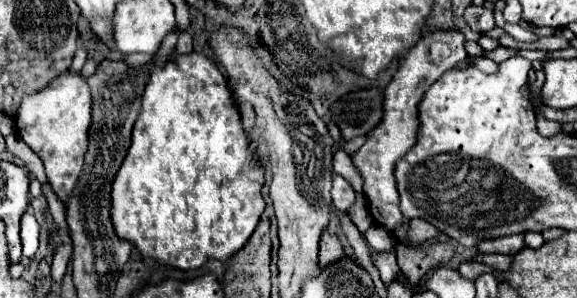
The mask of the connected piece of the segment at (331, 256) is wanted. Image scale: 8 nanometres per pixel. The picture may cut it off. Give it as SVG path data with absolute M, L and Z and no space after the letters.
M324 231L322 237L320 237L320 255L318 255L320 267L330 265L334 259L340 259L342 255L344 255L344 249L342 249L340 241L334 235Z

